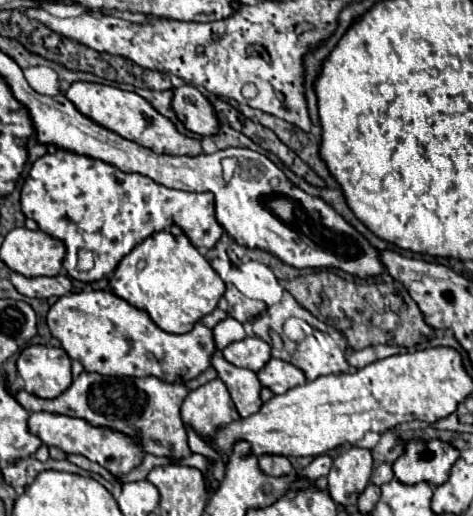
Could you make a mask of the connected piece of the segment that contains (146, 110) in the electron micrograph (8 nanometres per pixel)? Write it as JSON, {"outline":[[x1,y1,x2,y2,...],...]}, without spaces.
{"outline":[[73,83,71,89,65,93,67,99,75,103,75,107,97,121,99,125,119,133,125,139,131,139,155,153,167,153,167,155,201,155,201,141,187,137,177,131,175,123,167,117,163,117,159,111,153,109,149,101,145,101,141,95,131,91,121,91,111,85,97,85,97,83]]}

